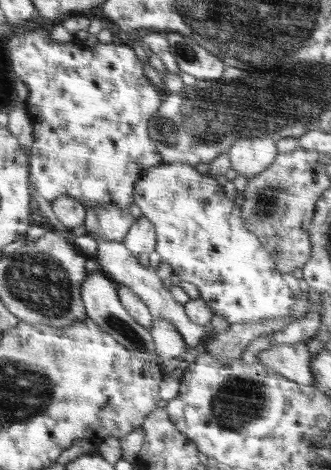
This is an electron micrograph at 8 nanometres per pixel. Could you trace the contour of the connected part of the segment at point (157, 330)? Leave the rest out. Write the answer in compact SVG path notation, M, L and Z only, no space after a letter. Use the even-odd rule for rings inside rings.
M166 318L152 319L153 326L150 333L156 346L157 355L159 355L159 369L163 366L164 362L171 359L180 358L184 351L187 349L186 344L183 342L183 337L175 330L172 322Z

